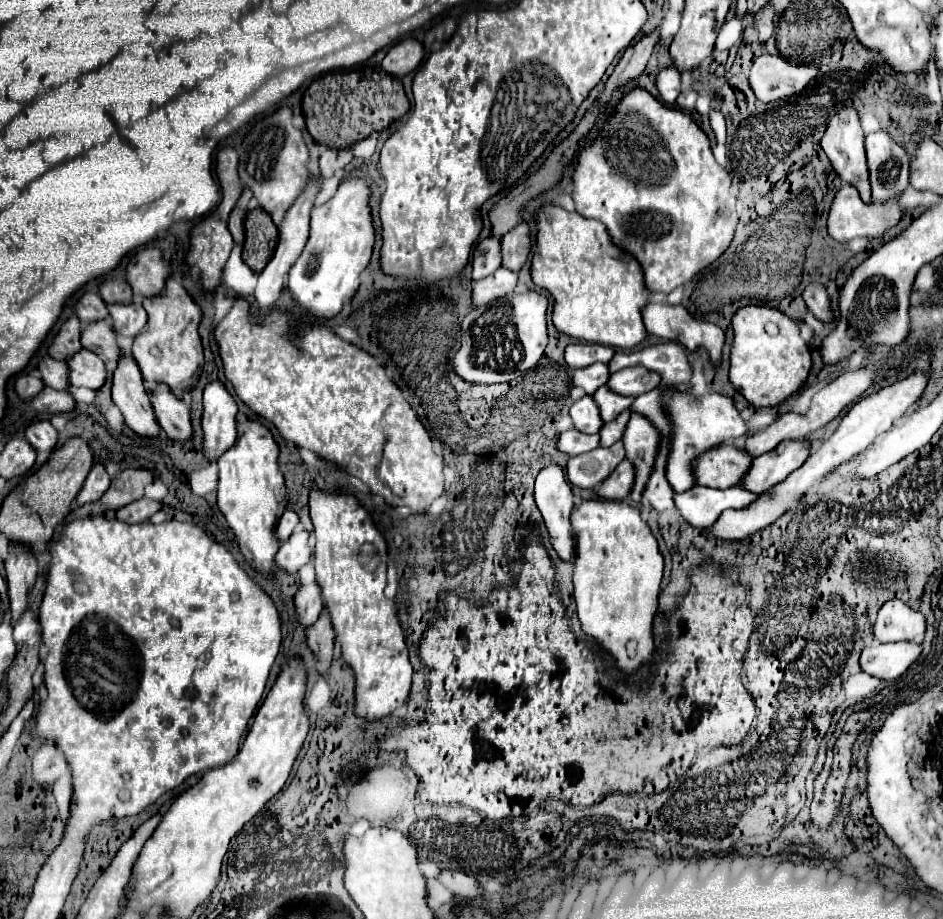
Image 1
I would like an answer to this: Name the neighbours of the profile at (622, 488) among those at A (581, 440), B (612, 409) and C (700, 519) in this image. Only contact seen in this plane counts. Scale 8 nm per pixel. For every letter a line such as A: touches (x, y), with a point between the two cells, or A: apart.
A: apart
B: apart
C: apart

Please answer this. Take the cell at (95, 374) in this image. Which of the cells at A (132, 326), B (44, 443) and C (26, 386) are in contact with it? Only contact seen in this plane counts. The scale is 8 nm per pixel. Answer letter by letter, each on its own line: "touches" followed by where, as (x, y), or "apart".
A: apart
B: apart
C: apart

